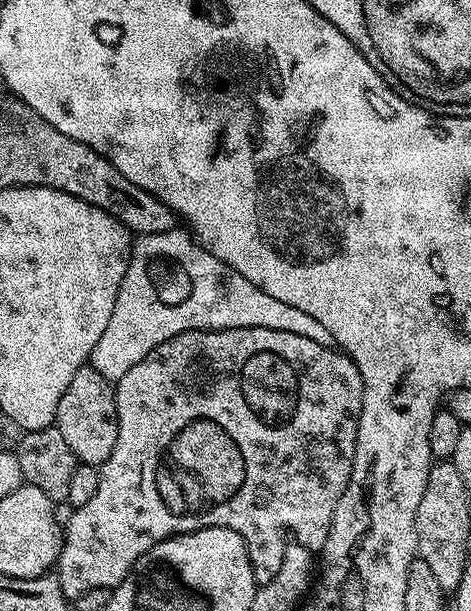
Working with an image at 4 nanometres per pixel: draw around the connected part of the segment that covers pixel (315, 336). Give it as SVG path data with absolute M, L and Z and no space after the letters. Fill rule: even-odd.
M173 229L166 233L146 233L145 235L136 235L132 244L132 256L128 262L126 269L126 277L122 277L122 285L118 285L118 297L114 301L114 313L110 313L110 322L107 323L106 329L102 333L102 337L98 341L98 345L94 345L90 366L98 373L102 373L102 377L106 377L108 382L116 384L122 377L126 377L126 373L130 373L130 369L134 369L134 365L138 365L138 361L142 361L154 349L158 349L158 345L162 345L162 341L170 341L170 337L178 337L178 333L186 333L187 331L221 331L222 329L278 329L282 333L298 333L298 337L310 337L310 341L318 341L318 345L326 345L327 347L336 347L334 341L334 333L329 333L314 317L310 317L310 313L302 313L302 309L294 309L294 305L286 305L286 301L278 301L278 297L270 297L270 293L262 293L262 289L258 289L258 285L254 285L250 281L246 281L246 277L242 277L242 273L238 273L234 269L230 269L230 265L226 265L222 261L218 261L218 257L214 257L214 253L210 253L200 244L200 240L195 238L191 230ZM155 259L173 259L178 266L184 270L186 278L192 282L192 288L188 291L188 296L181 303L163 303L160 295L156 292L156 283L152 280L152 262Z

